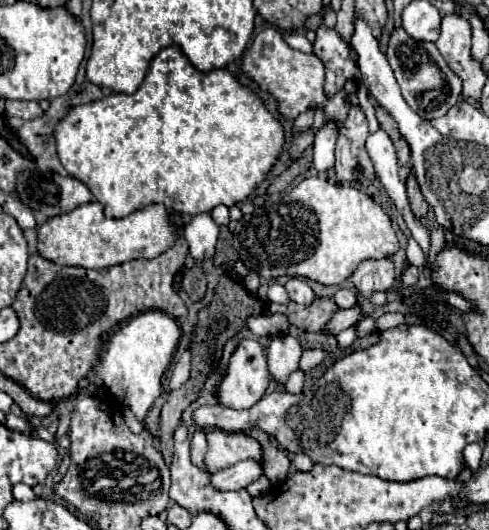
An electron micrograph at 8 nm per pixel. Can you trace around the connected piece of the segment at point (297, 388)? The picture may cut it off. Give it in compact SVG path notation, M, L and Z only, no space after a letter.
M296 370L288 376L286 380L286 392L292 392L292 394L300 394L302 392L302 386L304 386L304 372L302 370Z

